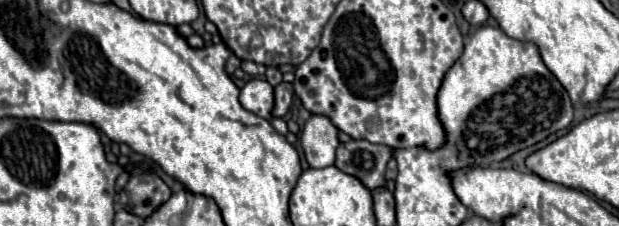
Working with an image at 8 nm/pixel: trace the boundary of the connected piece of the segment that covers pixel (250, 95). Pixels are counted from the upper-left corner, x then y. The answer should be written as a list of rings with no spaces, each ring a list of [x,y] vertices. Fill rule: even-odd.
[[[250,79],[240,91],[240,103],[244,109],[256,113],[258,117],[272,119],[274,89],[264,79]]]

